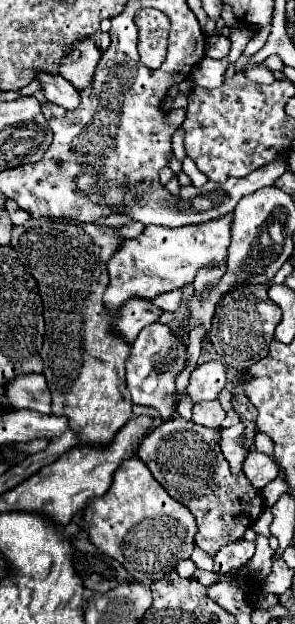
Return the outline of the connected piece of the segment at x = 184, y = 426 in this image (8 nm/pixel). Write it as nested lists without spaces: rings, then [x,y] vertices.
[[[176,415],[146,435],[142,447],[138,447],[138,457],[148,465],[154,479],[162,483],[170,497],[194,513],[198,521],[196,545],[210,557],[216,557],[226,543],[244,539],[246,529],[252,527],[266,507],[262,491],[252,487],[244,471],[232,475],[218,439],[220,429],[210,429]]]

